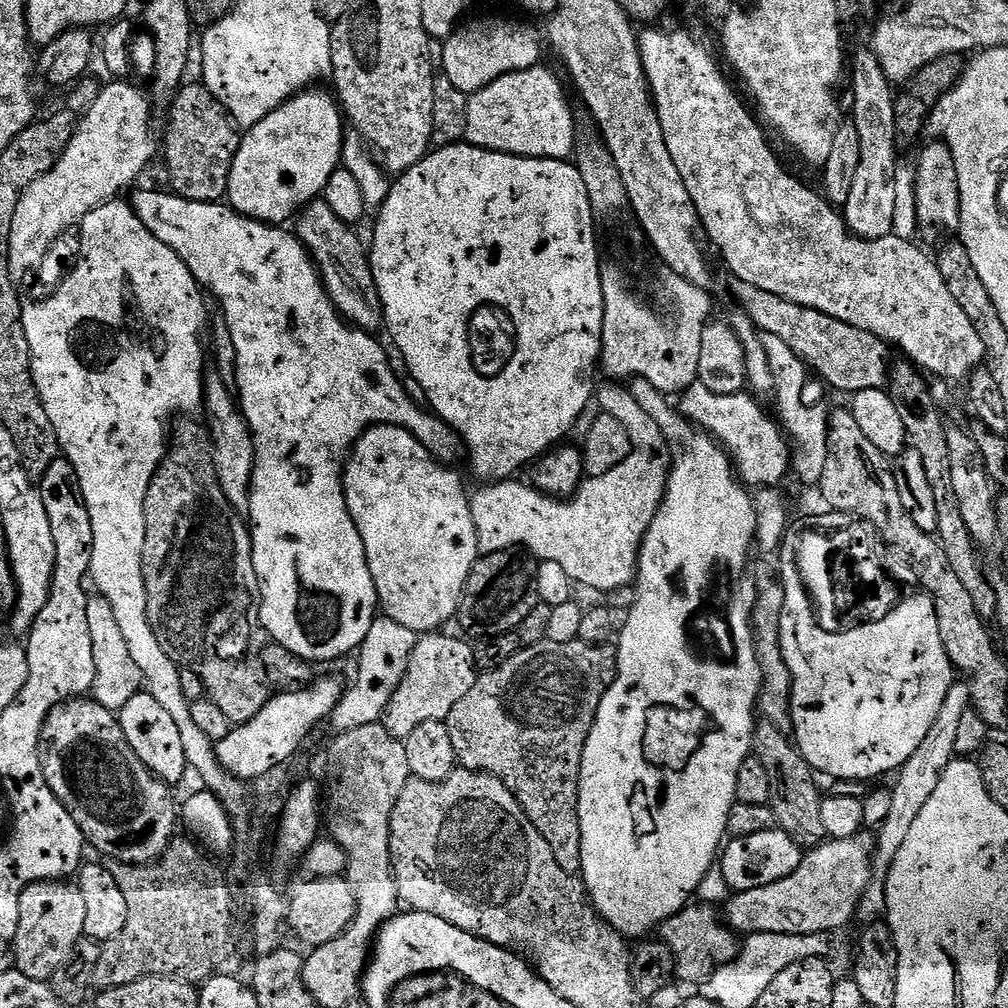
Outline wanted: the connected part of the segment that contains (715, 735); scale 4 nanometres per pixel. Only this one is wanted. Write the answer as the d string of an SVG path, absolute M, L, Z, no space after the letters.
M636 378L636 379L633 379L633 380L632 380L632 381L631 381L631 384L630 384L630 391L631 391L631 394L632 394L632 397L633 397L633 398L634 398L634 402L638 402L638 406L642 406L642 410L646 410L646 411L647 411L647 412L648 412L648 413L649 413L649 414L650 414L650 415L651 415L651 416L652 416L652 417L653 417L653 418L654 418L654 422L658 422L658 426L659 426L659 427L660 427L660 429L661 429L661 430L662 430L662 434L663 434L663 435L664 435L664 438L665 438L665 440L667 440L667 441L668 441L668 443L669 443L669 445L671 445L671 447L672 447L672 448L673 448L673 449L674 449L674 455L673 455L673 456L672 456L672 457L671 457L671 460L670 460L670 471L669 471L669 473L668 473L668 488L667 488L667 490L666 490L666 491L664 491L664 501L662 501L662 503L661 503L661 504L660 504L660 510L659 510L659 512L657 512L657 513L656 513L656 517L654 517L654 519L652 519L652 521L651 521L651 522L650 522L650 526L649 526L649 527L648 527L648 533L646 533L646 534L645 534L645 535L644 535L644 541L643 541L643 542L642 542L642 546L641 546L641 547L640 547L640 561L638 561L638 562L637 562L637 564L636 564L636 579L635 579L635 581L634 581L634 587L635 587L635 590L636 590L636 601L634 601L634 602L633 602L633 604L632 604L632 606L631 606L631 608L629 608L629 609L627 609L627 612L626 612L626 616L628 616L628 621L626 621L626 622L625 622L625 624L624 624L624 621L623 621L623 624L622 624L622 627L621 627L621 628L620 628L620 629L619 629L619 632L618 632L618 641L619 641L619 640L620 640L620 644L619 644L619 643L618 643L618 647L617 647L617 648L616 648L616 680L615 680L615 681L614 681L614 683L613 683L613 684L612 684L612 685L610 685L610 687L608 687L608 689L607 689L607 690L606 690L606 694L605 694L605 695L604 695L604 697L603 697L603 698L602 698L602 706L598 706L598 714L597 714L597 715L596 715L596 717L595 717L595 718L594 718L594 726L593 726L593 727L592 727L592 729L591 729L591 730L590 730L590 734L589 734L589 735L588 735L588 737L587 737L587 738L586 738L586 746L585 746L585 747L584 747L584 753L583 753L583 754L582 754L582 766L581 766L581 767L580 767L580 797L579 797L579 798L578 798L578 818L579 818L579 819L580 819L580 833L581 833L581 834L582 834L582 866L581 866L581 867L580 867L580 872L581 872L581 873L582 873L582 879L583 879L583 881L584 881L584 886L585 886L585 888L587 888L587 890L588 890L588 899L589 899L589 900L591 900L591 901L592 901L592 905L593 905L593 906L595 906L595 907L596 907L596 911L597 911L597 912L599 912L599 913L600 913L600 919L601 919L601 920L603 920L603 921L604 921L604 923L605 923L605 925L607 925L607 927L608 927L608 928L609 928L609 929L611 929L611 931L612 931L612 932L613 932L613 933L616 933L616 934L619 934L619 935L621 935L621 936L623 936L623 937L625 937L625 938L633 938L633 937L632 937L632 936L644 936L644 935L645 935L645 936L644 936L644 937L647 937L647 936L648 936L648 935L649 935L649 933L648 933L648 934L647 934L647 932L648 932L648 931L650 931L650 930L651 930L651 928L652 928L652 931L653 931L653 930L656 930L656 929L659 929L659 927L660 927L660 925L661 925L661 924L663 924L663 923L664 923L664 921L666 921L666 920L668 920L668 919L669 919L669 918L671 918L671 916L677 916L677 914L678 914L678 913L679 913L679 912L681 912L681 910L682 910L682 909L684 909L684 908L686 908L686 907L689 907L689 904L690 904L690 901L691 901L691 900L692 900L692 899L693 899L693 897L695 897L695 896L696 896L696 895L697 895L697 892L698 892L698 890L699 890L699 883L700 883L700 882L702 882L702 880L703 880L703 878L704 878L704 877L705 877L705 876L706 876L706 874L707 874L707 871L708 871L708 870L710 870L710 868L711 868L711 867L712 867L712 866L713 866L713 865L715 865L715 864L716 864L716 863L717 863L717 860L718 860L718 853L719 853L719 852L720 852L720 851L721 851L721 848L722 848L722 845L723 845L723 844L724 844L724 843L725 843L725 840L726 840L726 833L727 833L727 830L728 830L728 815L729 815L729 814L730 814L730 810L731 810L731 809L732 809L732 806L733 806L733 804L735 804L735 803L737 803L737 798L736 798L736 783L737 783L737 782L738 782L738 770L739 770L739 769L740 769L740 767L741 767L741 766L742 766L742 762L743 762L743 761L744 761L744 760L745 760L745 758L747 758L747 757L748 757L748 756L749 756L749 754L750 754L750 753L751 753L751 751L752 751L752 731L753 731L753 730L755 730L755 729L756 729L756 725L757 725L757 723L758 723L758 701L759 701L759 699L760 699L760 690L761 690L761 687L760 687L760 683L761 683L761 682L762 682L762 674L761 674L761 673L760 673L760 663L759 663L759 662L758 662L758 658L757 658L757 657L756 657L756 637L755 637L755 635L754 635L754 629L753 629L753 626L752 626L752 610L753 610L753 608L755 608L755 607L756 607L756 586L755 586L755 583L754 583L754 580L753 580L753 577L752 577L752 576L751 576L751 575L750 575L750 568L749 568L749 572L748 572L748 551L750 551L750 550L751 550L751 548L754 548L754 541L755 541L755 540L756 540L756 539L757 539L757 536L758 536L758 517L757 517L757 515L756 515L756 505L755 505L755 503L754 503L754 496L753 496L753 493L752 493L752 492L751 492L751 491L749 491L749 489L748 489L748 488L747 488L747 487L745 487L745 485L744 485L744 484L743 484L743 483L741 483L741 481L740 481L740 480L739 480L739 479L738 479L738 473L737 473L737 469L736 469L736 468L735 468L735 467L734 467L734 463L733 463L733 459L732 459L732 457L731 457L731 456L730 456L730 455L729 455L729 453L728 453L728 452L727 452L727 451L725 451L725 449L724 449L724 448L723 448L723 447L721 447L721 445L720 445L720 444L719 444L719 443L717 443L717 441L716 441L716 440L715 440L715 439L713 439L713 438L712 438L712 436L710 436L710 435L709 435L709 434L708 434L708 433L707 433L707 432L705 432L705 431L701 431L701 430L700 430L700 428L698 428L698 427L696 427L696 425L694 425L694 424L693 424L693 423L692 423L692 422L691 422L691 420L688 420L688 419L687 419L687 418L686 418L686 417L684 417L684 416L683 416L683 414L682 414L682 413L681 413L681 412L680 412L680 411L679 411L679 410L677 410L677 409L676 409L676 408L675 408L675 407L673 407L673 405L672 405L672 408L671 408L671 406L670 406L670 405L668 405L668 400L669 400L669 397L668 397L668 396L667 396L667 395L665 395L665 393L662 393L662 392L660 392L660 391L658 391L658 390L657 390L657 388L655 388L655 387L654 387L654 386L650 386L650 382L646 382L646 381L645 381L645 380L641 380L641 379L639 379L639 378Z

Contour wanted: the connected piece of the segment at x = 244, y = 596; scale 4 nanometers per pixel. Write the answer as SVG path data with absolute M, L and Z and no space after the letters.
M180 418L171 425L170 447L164 453L164 460L157 470L150 490L146 494L146 546L144 547L144 581L146 582L146 610L152 623L154 634L166 650L166 654L180 668L189 668L202 678L207 699L218 702L219 708L224 711L226 718L230 718L233 726L250 722L262 706L266 706L270 695L270 685L266 678L266 670L262 666L262 650L266 643L264 623L260 620L260 583L254 570L254 558L252 557L252 533L249 525L240 521L241 513L232 507L226 498L226 494L220 485L216 458L212 454L212 442L207 427L200 424L196 418Z

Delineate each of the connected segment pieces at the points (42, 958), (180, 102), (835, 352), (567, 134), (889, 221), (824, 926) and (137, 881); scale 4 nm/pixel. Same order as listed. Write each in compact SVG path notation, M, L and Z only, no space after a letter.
M40 881L24 888L19 896L18 926L12 947L15 969L34 981L51 981L73 957L76 944L83 939L85 922L86 902L79 883Z
M185 83L171 97L172 109L168 112L168 133L162 136L162 156L168 163L168 176L172 179L171 191L177 196L193 200L194 202L206 202L214 204L223 201L228 194L228 179L234 158L240 149L241 133L234 123L228 111L210 94L210 90L203 83Z
M737 283L736 296L740 299L739 307L748 315L761 333L782 338L794 354L806 358L810 367L827 385L829 389L837 388L840 392L855 394L862 390L875 388L887 389L890 384L890 363L888 364L889 345L879 340L874 334L866 330L858 330L858 326L850 326L846 322L838 322L838 318L830 318L830 314L822 314L813 308L798 306L786 298L778 298L778 294L769 294L767 290L758 290L758 286Z
M536 65L496 79L490 86L469 95L465 143L491 152L532 159L568 160L576 147L576 120L559 80L544 66Z
M867 50L868 52L860 52L856 56L856 61L851 61L850 76L852 72L852 116L850 122L858 130L858 171L854 174L854 187L850 189L850 198L842 206L842 215L844 221L848 223L848 229L851 230L854 236L861 236L863 240L877 240L878 238L886 238L893 235L896 224L896 152L898 153L898 145L896 143L895 130L895 102L893 85L886 78L886 74L882 70L882 66L878 62L875 51Z
M861 834L854 838L842 838L841 840L825 839L824 843L803 853L798 870L794 870L794 874L770 886L762 886L758 890L746 890L730 895L722 908L723 919L728 927L737 934L765 932L782 935L818 935L834 933L835 928L850 923L852 916L854 920L860 898L872 880L874 840L871 835L867 835Z
M173 835L167 852L152 864L111 861L114 882L118 882L126 897L126 926L122 926L122 934L103 941L101 948L104 949L99 949L96 964L90 969L92 984L97 989L126 986L147 976L177 976L179 980L200 986L217 971L225 955L223 944L232 932L232 892L224 881L223 870L208 864L205 849L195 839L187 840L180 835Z

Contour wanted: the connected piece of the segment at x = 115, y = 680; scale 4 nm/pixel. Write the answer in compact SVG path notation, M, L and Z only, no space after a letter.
M99 594L89 595L88 605L86 606L86 619L90 622L90 646L94 646L94 682L92 683L91 695L106 710L119 713L120 709L130 702L142 690L144 675L138 670L138 662L130 658L130 650L126 646L126 638L122 638L122 629L118 627L118 618L114 618L114 610L110 602Z

